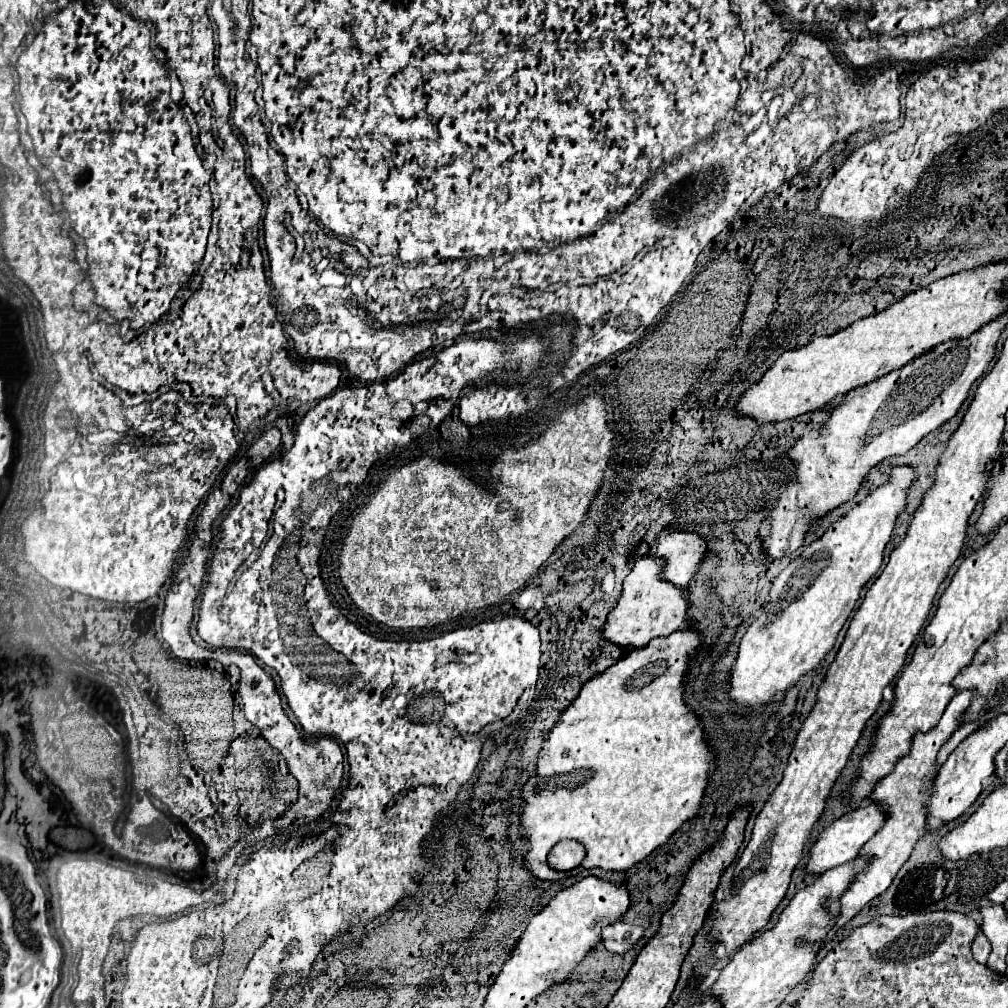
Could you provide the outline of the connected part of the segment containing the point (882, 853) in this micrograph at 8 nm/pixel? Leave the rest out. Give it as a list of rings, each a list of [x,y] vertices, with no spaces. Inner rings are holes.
[[[969,690],[955,694],[953,700],[949,702],[949,708],[945,708],[939,724],[929,734],[917,734],[913,738],[911,752],[897,762],[897,768],[893,770],[893,774],[889,774],[885,780],[879,780],[877,786],[873,788],[871,800],[885,812],[887,818],[885,818],[883,828],[861,848],[859,856],[865,858],[869,864],[867,864],[865,870],[861,870],[853,878],[853,882],[841,894],[841,898],[839,898],[839,918],[837,918],[835,926],[831,928],[831,932],[827,934],[827,938],[823,940],[821,946],[825,946],[827,942],[831,942],[831,938],[835,936],[835,932],[841,926],[845,926],[867,902],[871,902],[875,896],[879,896],[881,892],[885,892],[889,888],[889,884],[893,882],[893,876],[897,874],[897,870],[911,856],[915,842],[923,834],[925,808],[923,808],[921,802],[929,794],[929,788],[933,784],[933,776],[937,774],[937,770],[935,770],[935,756],[937,756],[939,748],[951,738],[951,734],[959,726],[959,720],[963,716],[965,708],[969,706],[971,698],[973,698],[973,692],[969,692]]]

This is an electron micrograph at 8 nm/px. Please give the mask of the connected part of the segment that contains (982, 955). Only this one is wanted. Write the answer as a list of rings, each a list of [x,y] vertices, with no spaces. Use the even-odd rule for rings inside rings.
[[[979,932],[977,938],[973,940],[971,948],[973,948],[973,958],[975,958],[979,964],[985,964],[987,956],[989,956],[989,952],[991,952],[991,944],[989,944],[989,940],[987,940],[981,932]]]

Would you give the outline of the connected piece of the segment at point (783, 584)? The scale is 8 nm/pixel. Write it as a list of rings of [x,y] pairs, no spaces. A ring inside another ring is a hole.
[[[893,468],[891,480],[853,506],[841,520],[803,552],[775,578],[761,616],[757,616],[741,638],[739,654],[731,670],[731,702],[755,710],[777,702],[777,694],[793,688],[801,676],[811,672],[833,648],[839,630],[855,608],[861,588],[881,568],[885,544],[891,540],[897,514],[905,508],[913,468]]]

